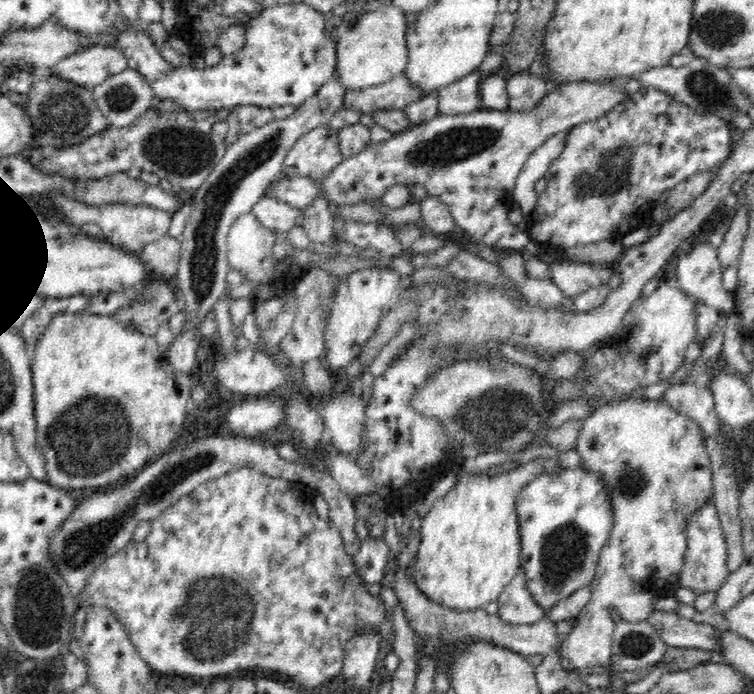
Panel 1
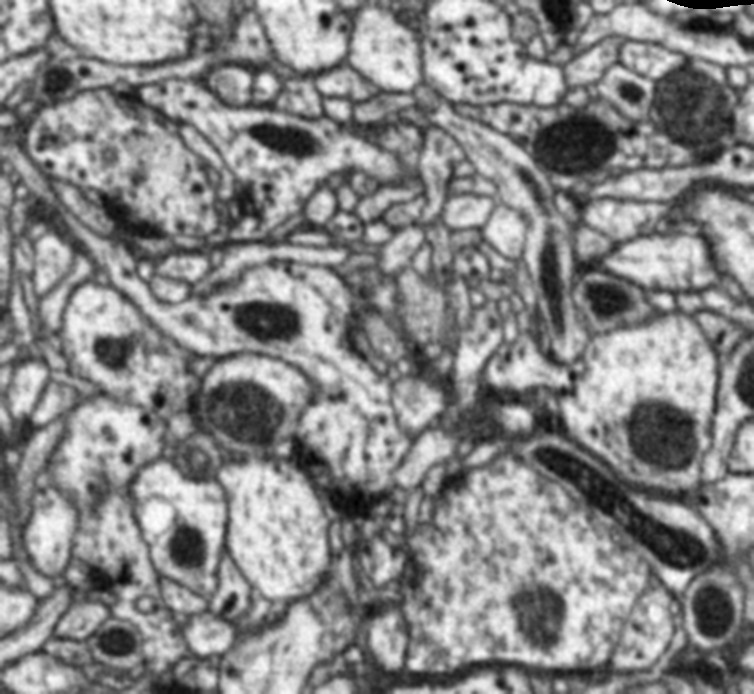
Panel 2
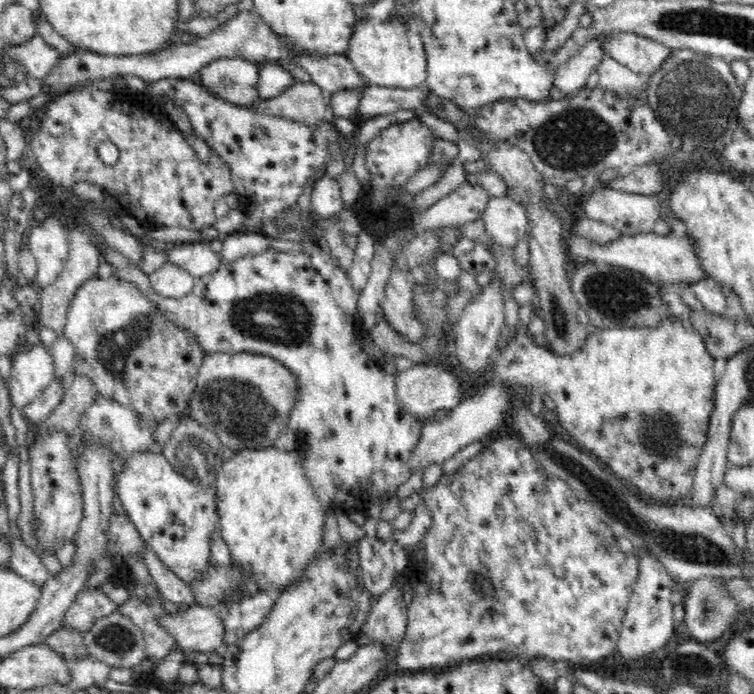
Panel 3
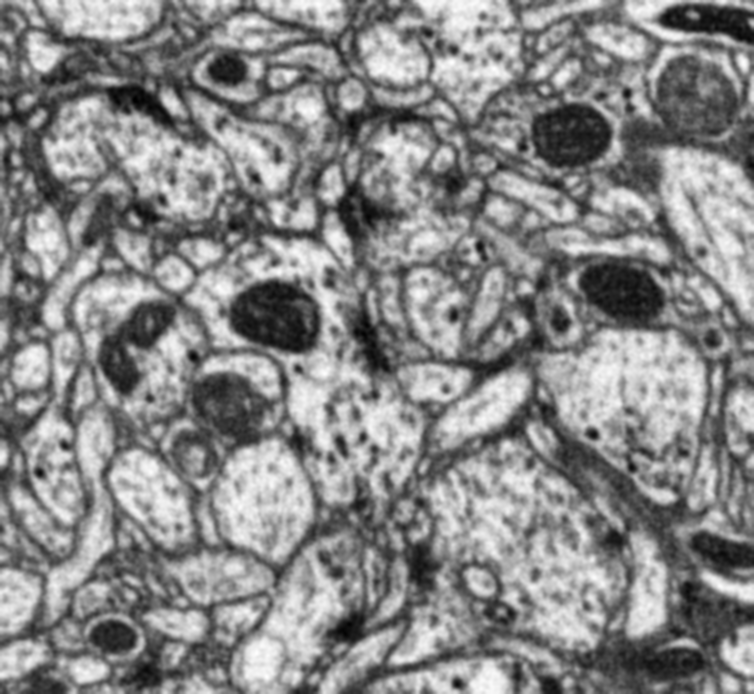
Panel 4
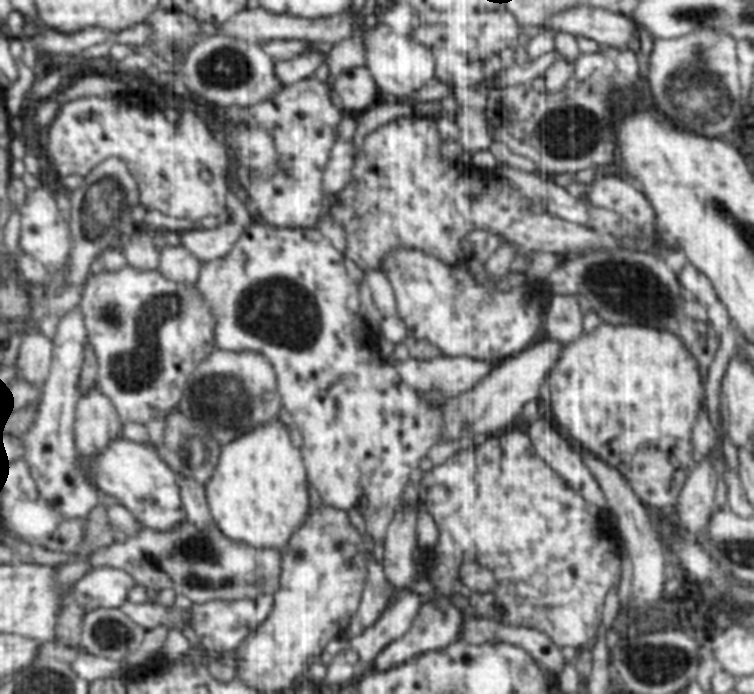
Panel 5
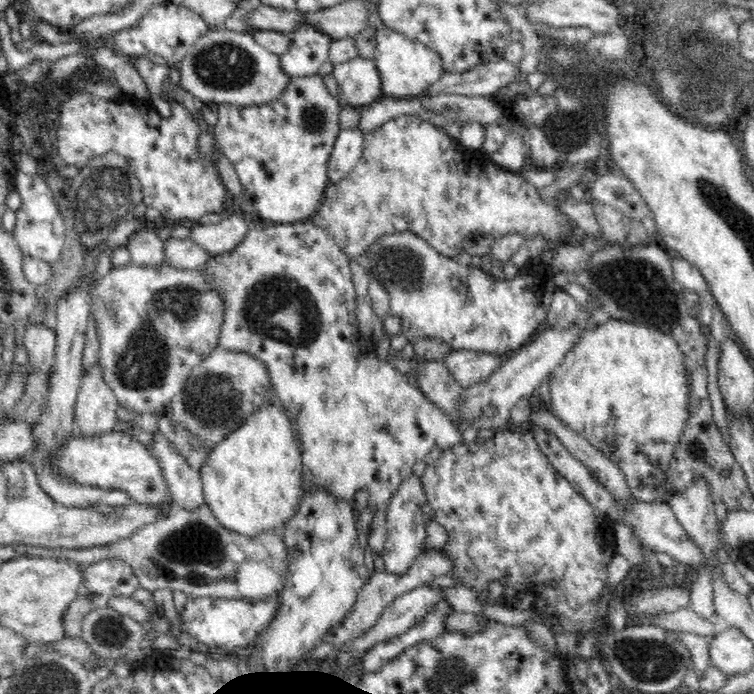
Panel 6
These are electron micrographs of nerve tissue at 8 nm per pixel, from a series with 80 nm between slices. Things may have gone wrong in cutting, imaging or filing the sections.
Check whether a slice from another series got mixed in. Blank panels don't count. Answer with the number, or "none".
none

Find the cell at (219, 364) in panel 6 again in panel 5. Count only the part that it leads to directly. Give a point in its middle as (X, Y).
(229, 394)

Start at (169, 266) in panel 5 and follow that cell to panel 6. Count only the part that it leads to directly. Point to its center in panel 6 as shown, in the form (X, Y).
(185, 254)

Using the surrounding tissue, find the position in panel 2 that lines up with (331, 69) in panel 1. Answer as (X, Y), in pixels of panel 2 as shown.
(422, 69)

